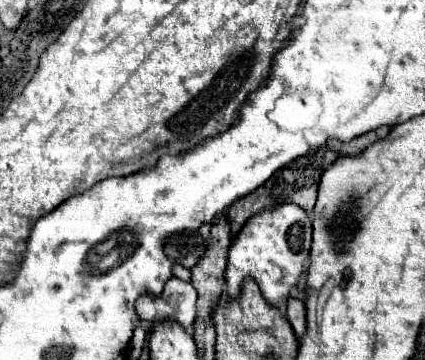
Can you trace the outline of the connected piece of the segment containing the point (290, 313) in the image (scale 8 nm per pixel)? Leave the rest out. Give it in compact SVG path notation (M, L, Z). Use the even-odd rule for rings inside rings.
M293 297L287 301L287 319L289 319L293 331L297 333L297 337L301 337L305 333L305 325L307 325L305 323L305 305L303 305L303 301L293 299Z

